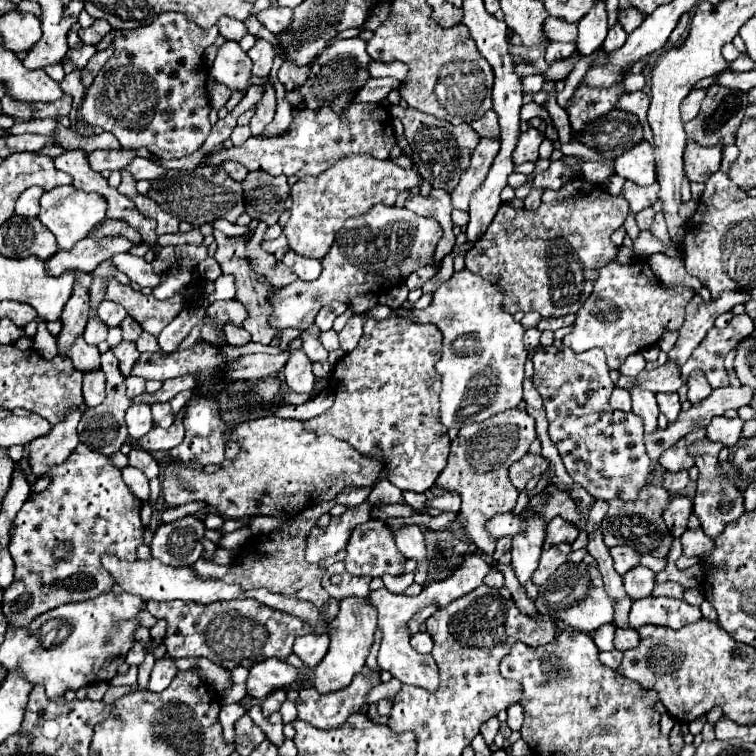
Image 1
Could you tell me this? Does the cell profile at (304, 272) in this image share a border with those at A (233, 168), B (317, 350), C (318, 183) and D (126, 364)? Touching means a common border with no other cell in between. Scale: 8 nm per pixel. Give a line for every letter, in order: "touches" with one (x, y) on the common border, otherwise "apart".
A: apart
B: apart
C: touches (303, 255)
D: apart

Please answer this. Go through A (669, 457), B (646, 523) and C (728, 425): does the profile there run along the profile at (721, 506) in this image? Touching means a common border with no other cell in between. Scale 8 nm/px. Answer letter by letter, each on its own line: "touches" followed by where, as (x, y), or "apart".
A: touches (690, 451)
B: apart
C: touches (715, 441)

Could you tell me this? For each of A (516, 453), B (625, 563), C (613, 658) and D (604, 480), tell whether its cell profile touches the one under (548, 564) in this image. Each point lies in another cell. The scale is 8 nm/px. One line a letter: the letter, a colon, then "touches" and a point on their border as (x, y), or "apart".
A: apart
B: apart
C: apart
D: apart

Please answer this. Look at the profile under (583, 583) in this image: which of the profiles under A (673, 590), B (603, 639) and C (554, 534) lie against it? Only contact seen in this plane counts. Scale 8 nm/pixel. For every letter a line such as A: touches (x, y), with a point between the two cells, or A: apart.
A: apart
B: touches (601, 625)
C: apart

